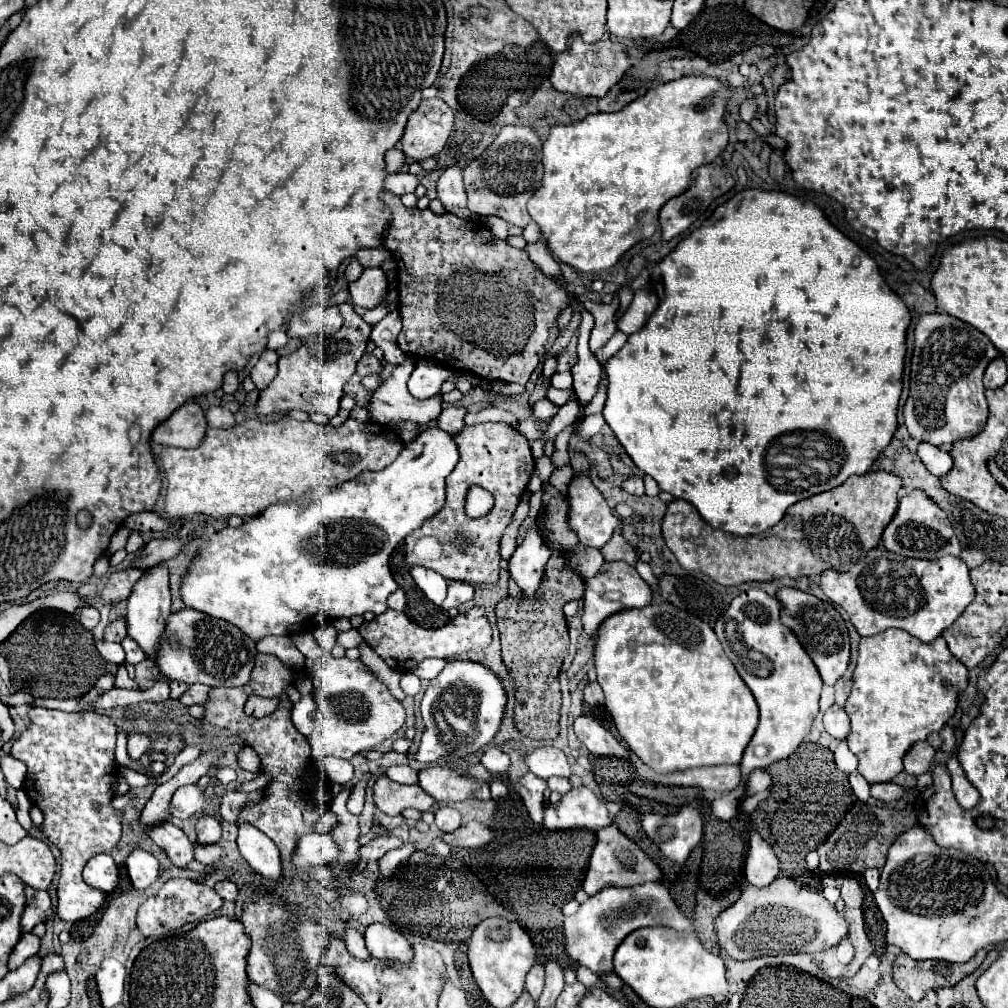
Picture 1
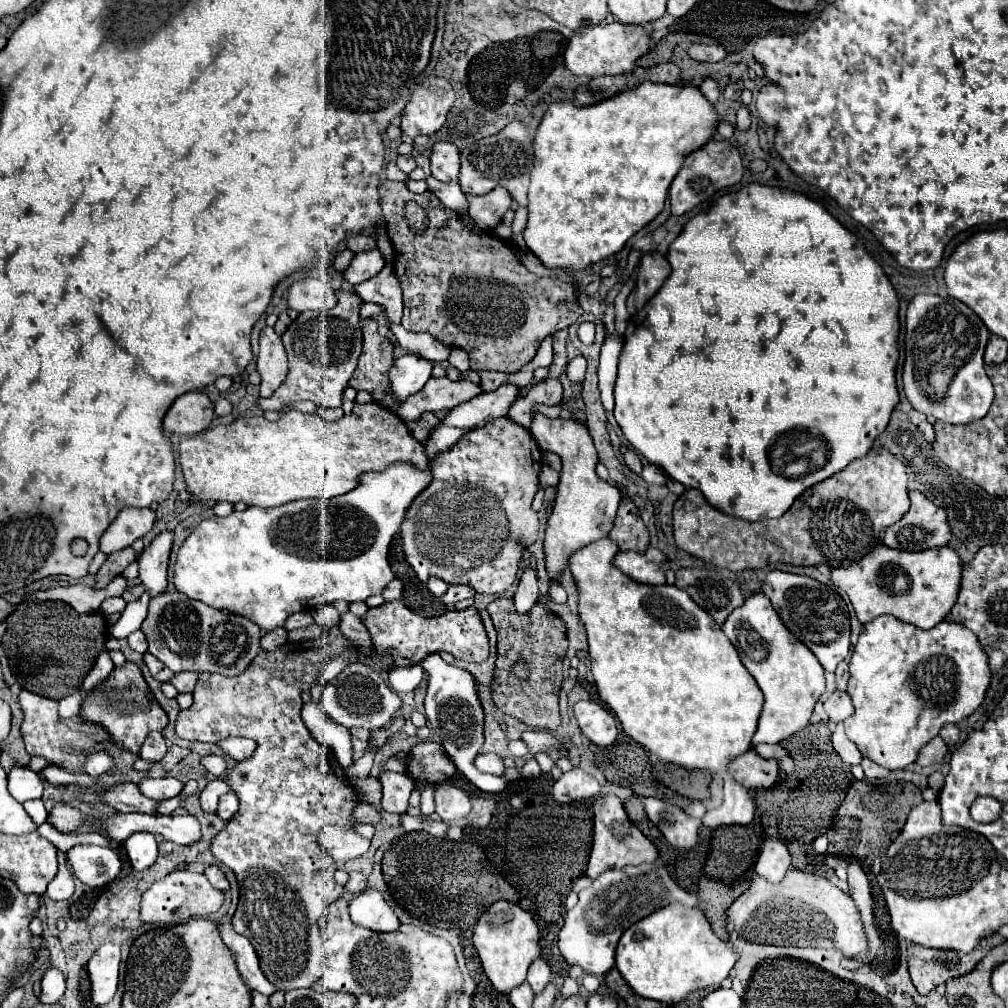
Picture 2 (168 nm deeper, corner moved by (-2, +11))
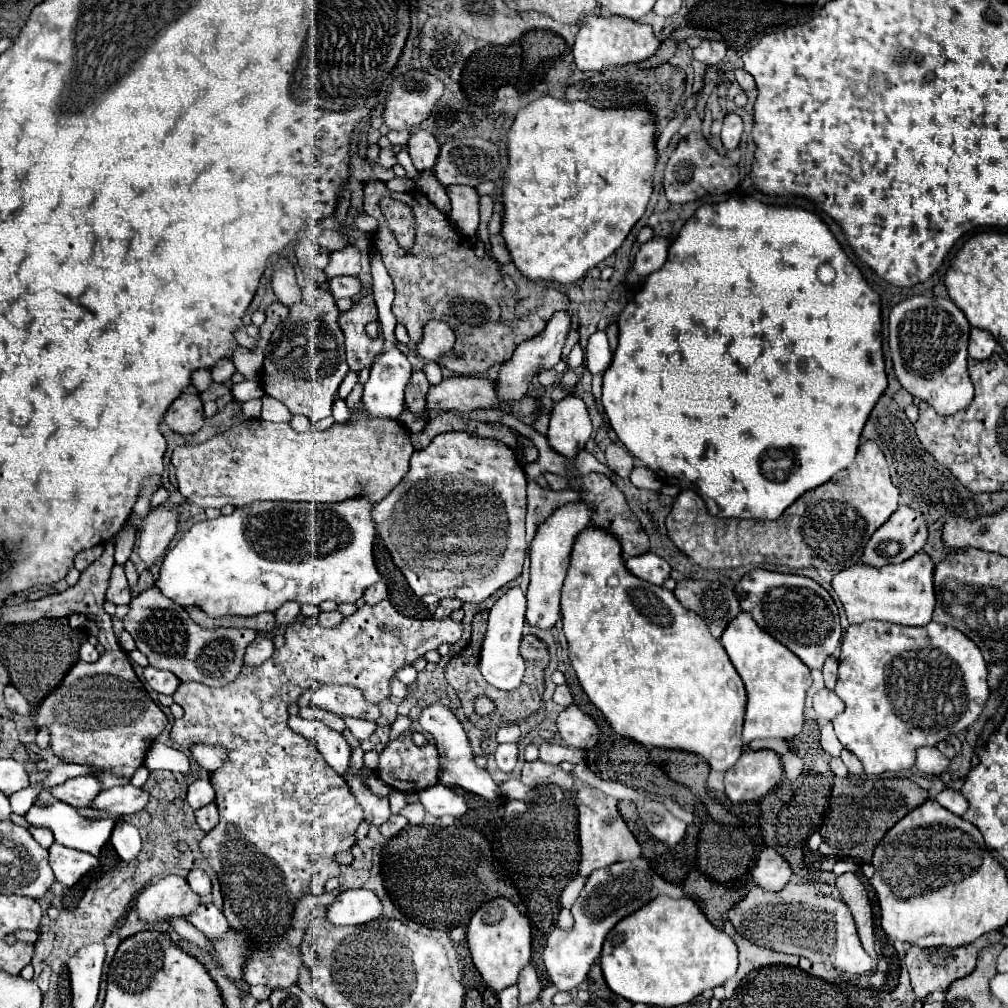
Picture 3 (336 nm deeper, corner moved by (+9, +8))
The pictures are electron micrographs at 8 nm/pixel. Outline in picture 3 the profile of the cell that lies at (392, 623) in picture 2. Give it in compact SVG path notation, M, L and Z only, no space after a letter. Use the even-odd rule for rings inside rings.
M380 601L376 605L362 605L354 615L350 617L344 617L342 623L334 629L324 629L320 625L308 625L308 623L292 623L288 629L286 629L286 643L284 647L276 649L274 655L258 665L258 667L250 667L250 665L244 665L238 679L234 679L232 683L228 683L226 687L206 687L202 683L194 683L194 681L186 681L186 683L180 683L178 691L174 693L174 701L178 705L182 705L184 709L184 717L182 719L176 719L174 725L172 725L172 731L170 731L170 739L179 746L190 747L194 743L210 743L210 745L222 745L228 749L228 761L216 769L212 775L210 775L210 783L216 791L216 805L218 805L218 811L220 811L220 821L218 825L208 831L204 835L204 839L200 841L200 851L204 853L206 861L212 865L212 869L216 871L218 879L220 879L220 885L222 885L222 895L224 895L224 915L228 919L228 925L230 929L234 931L242 931L248 935L250 939L250 951L248 951L248 959L246 959L246 965L244 965L244 981L248 985L266 985L270 989L286 989L286 987L292 987L298 983L298 977L300 977L300 969L304 965L304 957L302 957L302 949L300 947L294 947L286 941L286 935L292 927L292 919L294 919L294 909L296 909L296 903L306 897L306 895L322 895L324 893L324 883L328 877L336 877L340 873L340 865L334 863L334 855L340 853L340 851L348 851L356 837L356 829L360 825L360 821L364 819L362 815L362 807L358 807L358 801L354 799L354 795L350 795L350 789L346 785L346 781L342 779L342 775L338 775L334 769L330 769L326 765L326 761L322 759L322 755L318 755L318 749L314 747L314 743L310 743L308 739L304 739L302 735L296 735L290 727L288 727L288 705L298 701L298 697L314 683L318 681L320 685L324 683L350 683L350 685L356 685L360 689L364 689L364 695L370 703L380 703L382 699L390 697L390 691L388 691L388 683L390 679L394 677L394 673L404 667L404 665L412 665L416 659L420 659L426 651L430 649L438 649L444 641L448 645L454 645L456 641L460 641L462 637L462 623L456 623L452 621L450 617L446 619L424 619L424 621L418 621L418 619L410 619L410 617L404 617L400 615L392 605L390 601Z

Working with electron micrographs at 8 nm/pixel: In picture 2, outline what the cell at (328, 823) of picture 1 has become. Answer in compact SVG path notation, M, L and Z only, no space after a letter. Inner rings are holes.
M361 802L361 804L355 808L355 818L357 818L359 822L363 822L363 824L373 824L373 826L377 826L379 820L381 820L377 808L371 806L371 804L365 804L365 802Z

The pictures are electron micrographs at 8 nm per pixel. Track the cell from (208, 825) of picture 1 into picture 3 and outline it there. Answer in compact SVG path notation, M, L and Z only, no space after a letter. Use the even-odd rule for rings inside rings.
M196 779L188 787L188 805L192 809L200 809L214 801L214 789L208 779Z

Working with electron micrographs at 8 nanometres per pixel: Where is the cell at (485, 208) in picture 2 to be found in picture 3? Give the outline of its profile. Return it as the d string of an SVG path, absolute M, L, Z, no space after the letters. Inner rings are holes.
M450 185L446 187L446 193L452 201L450 221L456 227L458 233L466 237L474 237L478 229L478 191L470 185Z

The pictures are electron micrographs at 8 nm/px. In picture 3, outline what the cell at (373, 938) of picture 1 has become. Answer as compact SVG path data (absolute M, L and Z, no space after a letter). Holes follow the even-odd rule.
M348 889L328 907L334 925L364 925L382 917L382 903L370 889Z

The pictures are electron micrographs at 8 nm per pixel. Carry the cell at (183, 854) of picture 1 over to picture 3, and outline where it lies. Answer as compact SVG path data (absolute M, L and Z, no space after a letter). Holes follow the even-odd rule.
M84 775L68 779L62 785L52 787L52 795L68 805L74 805L78 809L90 809L90 803L96 799L96 795L102 791L102 783L96 775Z

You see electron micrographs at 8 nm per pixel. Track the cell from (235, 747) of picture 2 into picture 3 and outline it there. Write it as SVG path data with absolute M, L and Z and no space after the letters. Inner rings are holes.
M192 745L192 757L198 761L200 767L208 769L210 773L216 771L218 767L224 765L228 759L228 751L224 747L214 747L214 745Z

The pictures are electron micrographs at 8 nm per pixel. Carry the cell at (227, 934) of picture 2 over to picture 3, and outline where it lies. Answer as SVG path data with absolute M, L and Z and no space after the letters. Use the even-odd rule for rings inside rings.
M202 903L198 907L198 911L190 913L186 917L196 929L200 929L208 939L212 941L218 941L218 939L224 939L226 931L228 931L228 923L226 923L226 917L222 915L222 911L218 911L212 903Z

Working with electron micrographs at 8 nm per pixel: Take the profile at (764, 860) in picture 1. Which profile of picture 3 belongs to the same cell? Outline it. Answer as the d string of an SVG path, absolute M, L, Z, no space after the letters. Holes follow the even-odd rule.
M766 847L760 853L758 863L756 863L754 871L752 871L754 883L768 889L768 891L780 891L790 881L790 875L792 875L790 865L772 847Z

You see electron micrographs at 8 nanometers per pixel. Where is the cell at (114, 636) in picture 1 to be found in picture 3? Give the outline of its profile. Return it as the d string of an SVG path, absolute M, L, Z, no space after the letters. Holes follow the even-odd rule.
M142 571L142 573L140 573L140 579L138 579L138 583L132 587L132 595L138 595L138 593L142 593L142 591L150 589L152 585L154 585L152 573L148 573L148 571Z

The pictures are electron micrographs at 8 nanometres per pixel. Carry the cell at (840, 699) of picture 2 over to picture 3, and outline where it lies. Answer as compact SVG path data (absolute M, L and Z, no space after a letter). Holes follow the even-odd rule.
M822 689L814 695L814 711L818 713L820 719L830 721L830 719L834 719L836 715L840 715L844 711L844 703L834 691Z

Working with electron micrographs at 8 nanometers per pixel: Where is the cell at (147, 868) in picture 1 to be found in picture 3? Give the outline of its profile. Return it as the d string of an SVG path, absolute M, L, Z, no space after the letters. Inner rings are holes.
M126 821L116 823L110 841L112 841L116 853L120 855L120 859L126 863L134 861L142 851L142 839L140 839L138 829Z

